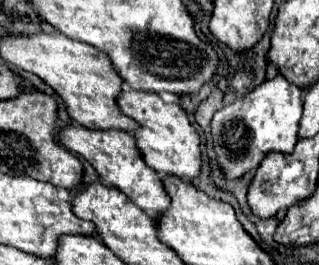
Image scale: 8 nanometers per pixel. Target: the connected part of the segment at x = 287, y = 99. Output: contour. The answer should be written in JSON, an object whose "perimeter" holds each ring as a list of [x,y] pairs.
{"perimeter":[[[276,74],[272,80],[262,82],[252,92],[236,100],[234,104],[228,104],[220,108],[210,126],[212,134],[212,146],[216,152],[216,162],[224,174],[226,180],[238,180],[244,178],[248,172],[256,170],[262,162],[262,158],[268,152],[282,152],[290,154],[292,148],[298,142],[298,120],[302,116],[302,94],[294,84],[288,84],[286,78]]]}

